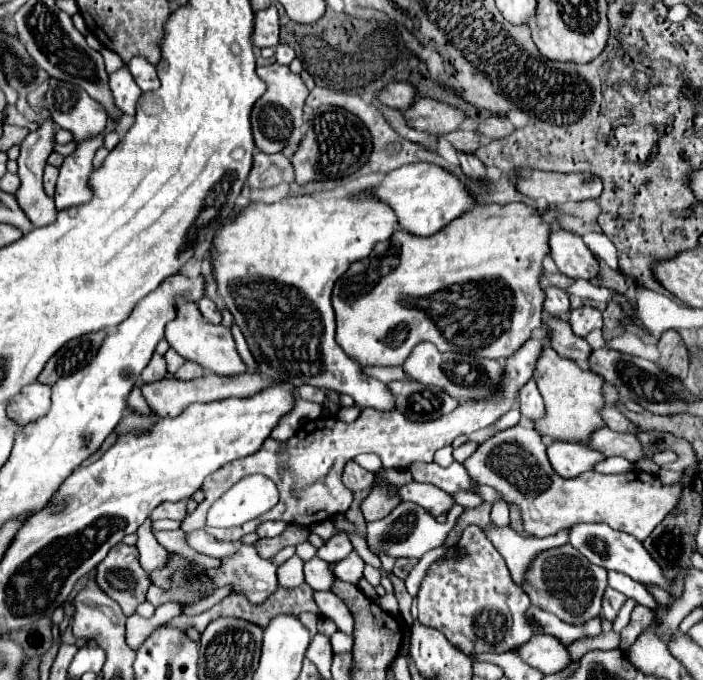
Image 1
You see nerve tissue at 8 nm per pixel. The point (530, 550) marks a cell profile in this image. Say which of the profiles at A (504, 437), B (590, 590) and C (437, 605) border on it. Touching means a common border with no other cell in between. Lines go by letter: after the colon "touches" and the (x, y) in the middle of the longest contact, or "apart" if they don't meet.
A: touches (550, 534)
B: touches (538, 554)
C: touches (502, 558)

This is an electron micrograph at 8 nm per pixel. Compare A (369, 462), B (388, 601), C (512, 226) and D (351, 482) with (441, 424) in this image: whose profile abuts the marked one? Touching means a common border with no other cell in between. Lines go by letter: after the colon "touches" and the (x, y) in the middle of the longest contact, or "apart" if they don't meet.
A: touches (370, 453)
B: apart
C: touches (517, 350)
D: touches (341, 476)

